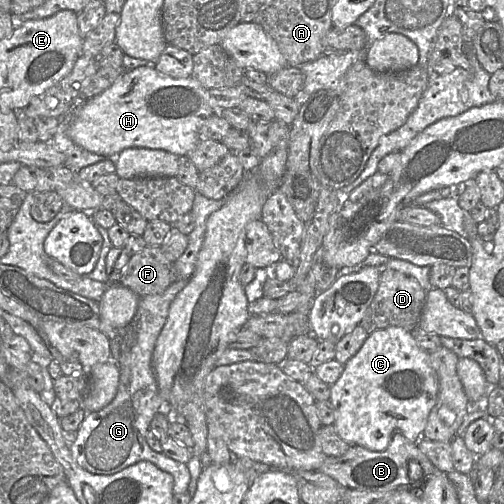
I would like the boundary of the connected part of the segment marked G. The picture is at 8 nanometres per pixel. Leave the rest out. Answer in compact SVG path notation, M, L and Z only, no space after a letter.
M175 280L161 294L141 296L131 325L118 330L121 338L121 355L115 363L120 372L124 366L129 367L129 384L119 383L115 398L107 406L99 411L87 412L75 433L65 432L74 461L88 472L111 475L139 461L149 461L173 476L174 495L187 492L191 478L188 466L167 457L162 452L152 450L146 442L146 433L156 413L161 412L167 416L172 414L159 393L152 367L152 356L157 339L166 323L170 305L186 287L188 280Z

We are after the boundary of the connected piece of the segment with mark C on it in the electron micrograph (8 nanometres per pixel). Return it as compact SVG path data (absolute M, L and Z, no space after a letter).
M390 326L384 329L376 330L368 335L361 349L344 364L344 370L341 376L330 386L329 400L333 405L335 415L335 421L333 424L338 435L351 446L359 445L372 451L385 450L388 447L394 433L401 433L408 440L418 443L427 424L429 414L436 404L438 389L439 386L436 373L430 363L430 352L421 349L417 345L412 332L397 326Z

